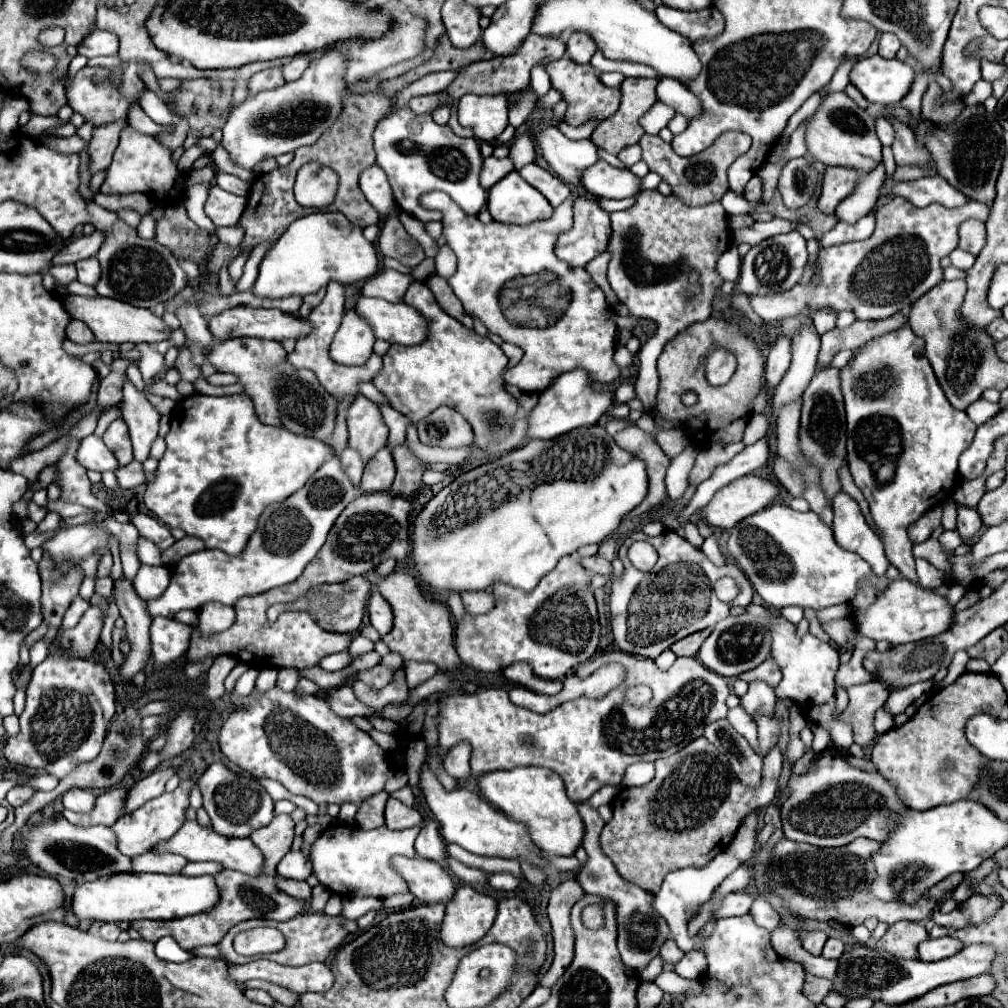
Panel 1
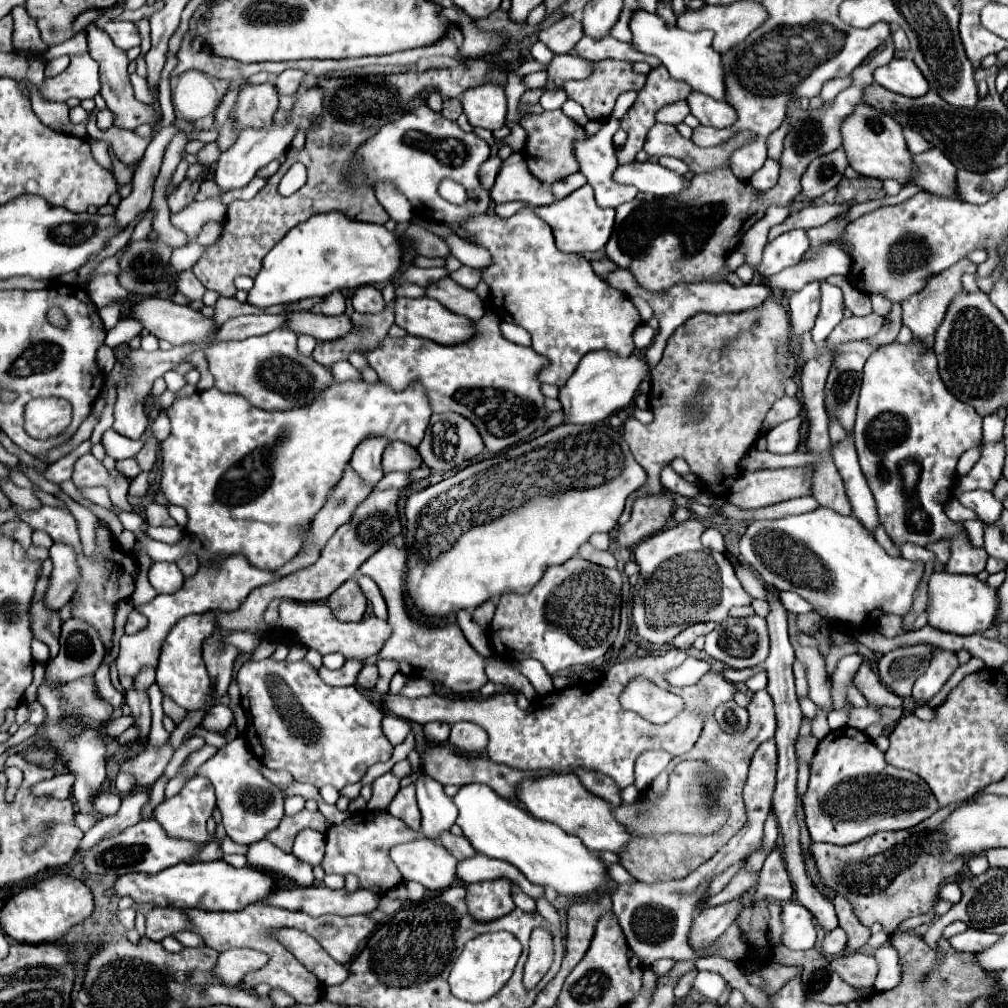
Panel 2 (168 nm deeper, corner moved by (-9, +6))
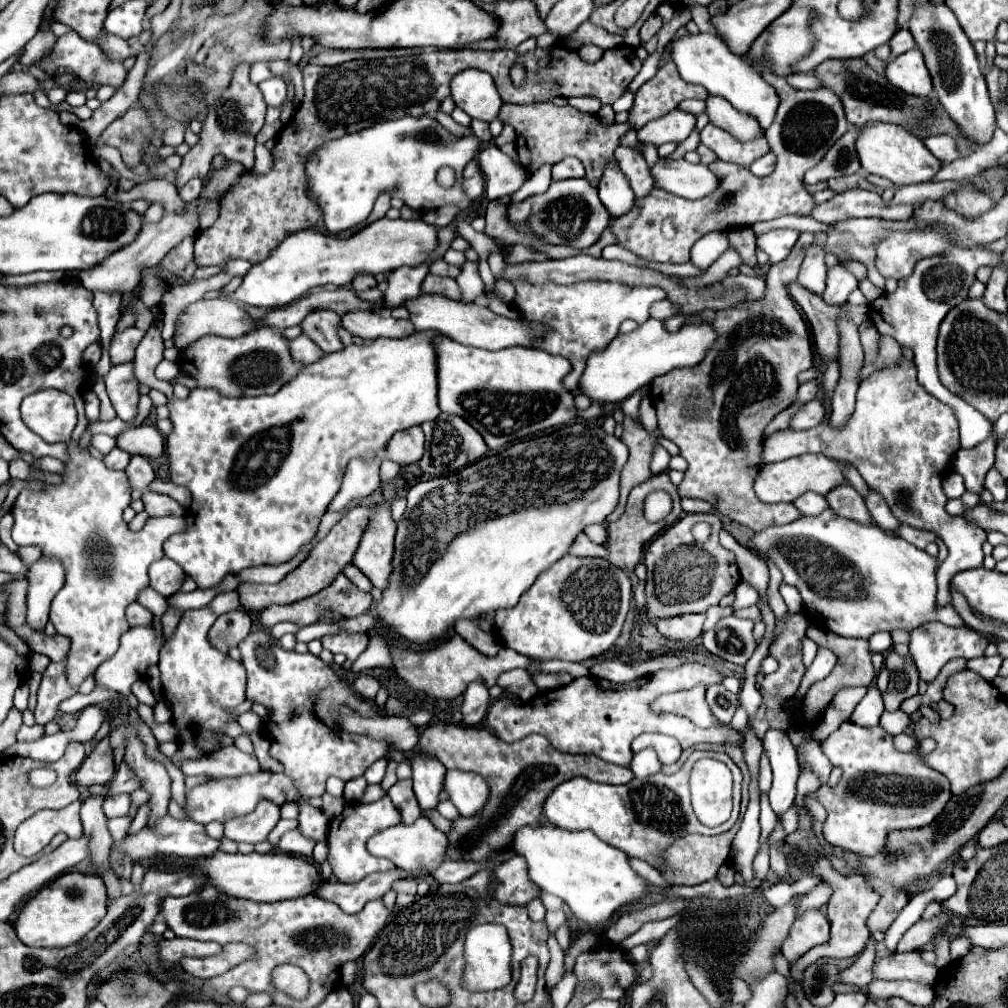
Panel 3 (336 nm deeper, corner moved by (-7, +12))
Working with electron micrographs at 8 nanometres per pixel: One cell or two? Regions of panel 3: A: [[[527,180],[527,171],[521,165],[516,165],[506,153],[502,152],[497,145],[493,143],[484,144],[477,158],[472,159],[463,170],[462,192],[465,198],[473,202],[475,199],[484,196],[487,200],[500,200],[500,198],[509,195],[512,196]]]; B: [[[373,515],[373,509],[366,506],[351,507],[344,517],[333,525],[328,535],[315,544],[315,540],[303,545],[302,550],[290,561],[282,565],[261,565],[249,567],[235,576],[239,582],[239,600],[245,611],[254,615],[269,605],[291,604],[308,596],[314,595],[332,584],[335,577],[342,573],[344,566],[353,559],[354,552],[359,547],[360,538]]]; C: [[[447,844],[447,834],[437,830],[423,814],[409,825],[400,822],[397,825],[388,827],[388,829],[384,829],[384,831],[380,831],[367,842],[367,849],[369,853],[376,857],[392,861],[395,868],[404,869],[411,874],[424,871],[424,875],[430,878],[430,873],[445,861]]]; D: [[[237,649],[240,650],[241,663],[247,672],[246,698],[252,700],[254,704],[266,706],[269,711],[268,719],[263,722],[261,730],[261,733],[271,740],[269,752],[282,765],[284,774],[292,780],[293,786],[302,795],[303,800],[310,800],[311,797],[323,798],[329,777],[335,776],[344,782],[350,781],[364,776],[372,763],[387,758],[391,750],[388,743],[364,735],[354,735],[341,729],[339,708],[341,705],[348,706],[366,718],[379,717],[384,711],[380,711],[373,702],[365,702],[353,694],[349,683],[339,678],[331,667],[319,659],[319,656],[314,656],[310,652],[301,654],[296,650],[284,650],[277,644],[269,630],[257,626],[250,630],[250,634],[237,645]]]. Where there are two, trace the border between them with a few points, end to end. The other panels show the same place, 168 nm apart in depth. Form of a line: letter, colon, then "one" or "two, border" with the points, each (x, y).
A: two, border (477, 158), (476, 162), (483, 177), (484, 195)
B: two, border (315, 544), (310, 549), (306, 558), (278, 582), (242, 582), (239, 584)
C: one
D: one

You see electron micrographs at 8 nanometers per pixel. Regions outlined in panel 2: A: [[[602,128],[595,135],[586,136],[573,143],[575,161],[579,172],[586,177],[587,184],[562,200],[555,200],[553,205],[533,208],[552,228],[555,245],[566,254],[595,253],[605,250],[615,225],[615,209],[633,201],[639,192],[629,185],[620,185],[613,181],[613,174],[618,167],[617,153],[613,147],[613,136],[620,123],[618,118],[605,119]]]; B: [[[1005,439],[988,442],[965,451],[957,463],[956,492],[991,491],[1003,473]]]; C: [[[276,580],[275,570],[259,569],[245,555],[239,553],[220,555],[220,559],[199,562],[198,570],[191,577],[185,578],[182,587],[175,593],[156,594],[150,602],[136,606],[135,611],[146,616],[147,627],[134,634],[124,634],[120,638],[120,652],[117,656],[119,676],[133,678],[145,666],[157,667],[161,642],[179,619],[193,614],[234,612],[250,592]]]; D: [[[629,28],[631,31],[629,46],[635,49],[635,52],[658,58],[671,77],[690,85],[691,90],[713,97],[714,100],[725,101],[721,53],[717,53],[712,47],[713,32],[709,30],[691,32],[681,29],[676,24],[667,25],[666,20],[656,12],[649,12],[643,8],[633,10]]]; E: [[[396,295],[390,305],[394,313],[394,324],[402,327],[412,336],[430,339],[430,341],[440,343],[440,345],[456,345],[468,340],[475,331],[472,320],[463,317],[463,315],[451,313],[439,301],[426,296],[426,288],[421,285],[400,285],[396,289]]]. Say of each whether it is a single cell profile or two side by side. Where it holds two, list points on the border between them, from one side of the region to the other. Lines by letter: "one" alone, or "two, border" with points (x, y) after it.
A: two, border (587, 184), (593, 188), (594, 199), (600, 206), (614, 209)
B: two, border (981, 446), (980, 455), (971, 469), (963, 476), (958, 477)
C: one
D: one
E: two, border (397, 296), (411, 297), (425, 296)

